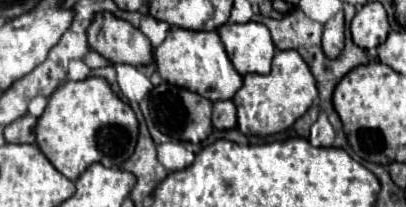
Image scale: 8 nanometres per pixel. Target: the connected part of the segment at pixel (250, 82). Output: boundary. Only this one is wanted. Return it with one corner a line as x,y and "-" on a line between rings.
295,50
277,52
269,74
247,74
243,86
233,96
237,106
237,126
247,136
269,136
287,130
301,118
317,98
317,86
305,60

